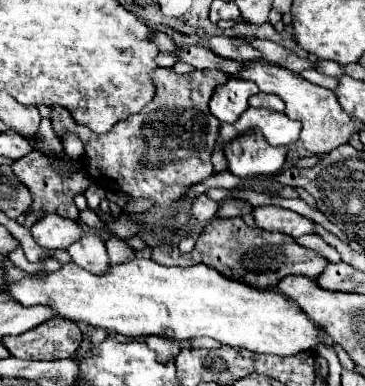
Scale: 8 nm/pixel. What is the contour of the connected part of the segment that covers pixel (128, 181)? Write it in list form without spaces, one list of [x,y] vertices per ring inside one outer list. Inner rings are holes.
[[[154,69],[152,83],[156,93],[152,103],[140,113],[118,121],[108,133],[96,135],[82,123],[76,123],[64,107],[52,107],[52,127],[58,137],[64,131],[72,131],[84,141],[84,169],[96,185],[108,185],[132,199],[150,199],[156,209],[168,211],[192,185],[214,173],[210,155],[220,121],[210,115],[208,101],[214,89],[226,81],[228,75],[218,69],[196,69],[188,75],[176,75],[172,69]]]

